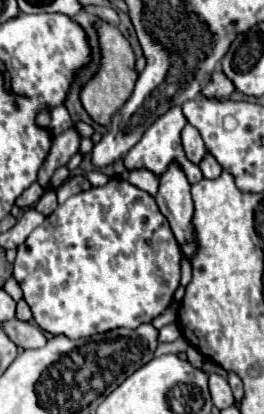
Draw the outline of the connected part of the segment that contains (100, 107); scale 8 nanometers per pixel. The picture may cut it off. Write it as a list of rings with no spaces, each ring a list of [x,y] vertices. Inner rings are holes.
[[[103,20],[95,24],[97,36],[99,36],[99,46],[101,46],[101,64],[99,70],[93,74],[93,78],[81,88],[79,98],[87,114],[97,122],[107,126],[111,122],[111,116],[127,102],[127,98],[133,92],[137,72],[135,72],[135,54],[129,46],[129,42],[123,38],[123,34],[113,26]]]

